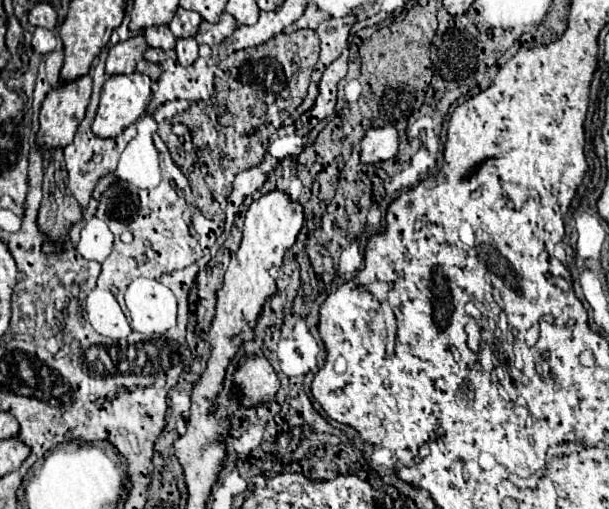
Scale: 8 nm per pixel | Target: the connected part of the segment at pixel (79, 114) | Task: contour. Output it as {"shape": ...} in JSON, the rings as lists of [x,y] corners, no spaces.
{"shape":[[[82,75],[74,81],[58,83],[56,87],[52,87],[48,91],[48,95],[42,103],[42,109],[40,109],[40,131],[38,131],[38,141],[42,141],[44,149],[58,149],[58,147],[66,147],[68,143],[72,143],[76,127],[84,119],[84,111],[90,101],[90,93],[92,93],[90,75]]]}

